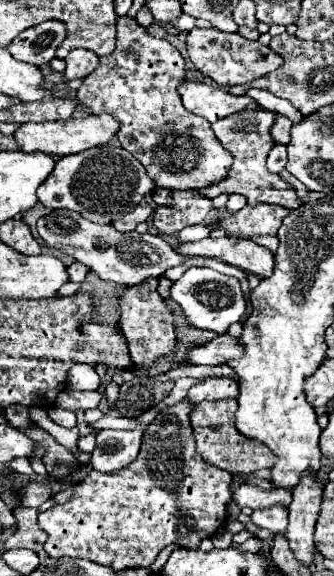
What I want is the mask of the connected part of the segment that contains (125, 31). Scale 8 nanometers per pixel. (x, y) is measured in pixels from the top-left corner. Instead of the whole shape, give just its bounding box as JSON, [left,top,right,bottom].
[78,16,232,190]

